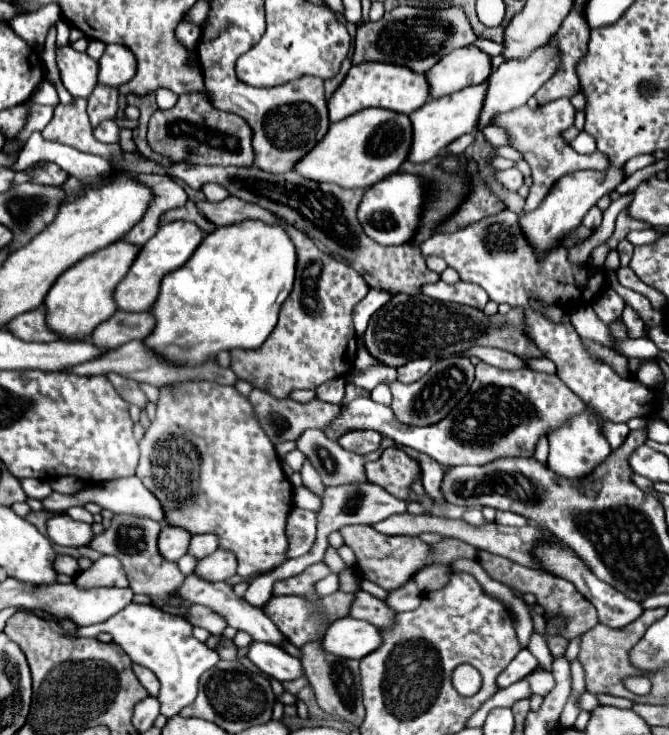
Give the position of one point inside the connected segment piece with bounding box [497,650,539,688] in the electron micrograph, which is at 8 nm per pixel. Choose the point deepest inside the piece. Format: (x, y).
(524, 663)

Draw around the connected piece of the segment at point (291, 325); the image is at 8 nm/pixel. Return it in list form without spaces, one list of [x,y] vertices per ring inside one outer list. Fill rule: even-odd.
[[[285,224],[283,228],[297,248],[297,278],[293,292],[281,306],[279,324],[259,348],[231,350],[231,370],[237,378],[275,398],[287,398],[293,390],[315,390],[319,384],[343,378],[353,370],[359,344],[351,314],[355,304],[369,292],[365,280],[353,268],[321,252],[297,228]],[[293,374],[297,382],[293,382]]]

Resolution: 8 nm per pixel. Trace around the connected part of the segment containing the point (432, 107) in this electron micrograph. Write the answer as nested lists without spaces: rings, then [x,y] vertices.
[[[487,82],[463,88],[451,96],[431,98],[419,110],[411,112],[409,118],[413,122],[413,144],[411,144],[409,160],[411,162],[427,162],[427,160],[439,156],[459,136],[477,132],[475,124],[479,124],[479,112],[483,108],[483,92],[487,92]]]

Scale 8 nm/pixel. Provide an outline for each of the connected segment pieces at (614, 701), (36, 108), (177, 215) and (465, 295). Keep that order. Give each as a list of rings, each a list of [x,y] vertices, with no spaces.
[[[601,694],[597,697],[599,702],[603,705],[615,706],[623,709],[631,709],[633,702],[621,697],[614,697],[607,694]]]
[[[27,102],[27,104],[31,104],[29,106],[29,112],[31,112],[29,122],[27,122],[27,126],[16,136],[16,138],[21,140],[23,145],[27,142],[27,138],[31,136],[31,132],[43,130],[47,126],[47,120],[51,120],[51,112],[53,112],[53,106],[39,106],[39,104],[33,104],[33,102]]]
[[[187,202],[183,208],[175,208],[175,210],[171,210],[171,212],[167,212],[165,216],[163,216],[163,220],[161,222],[173,222],[173,220],[189,220],[189,222],[193,222],[193,224],[197,224],[199,228],[203,228],[207,234],[215,228],[213,224],[209,224],[205,218],[203,218],[203,214],[197,210],[197,206],[195,206],[195,202]]]
[[[437,282],[437,284],[429,284],[429,286],[421,287],[421,293],[443,302],[457,302],[457,304],[467,304],[473,308],[483,310],[485,304],[489,302],[487,292],[481,286],[475,284],[445,284],[445,282]]]

